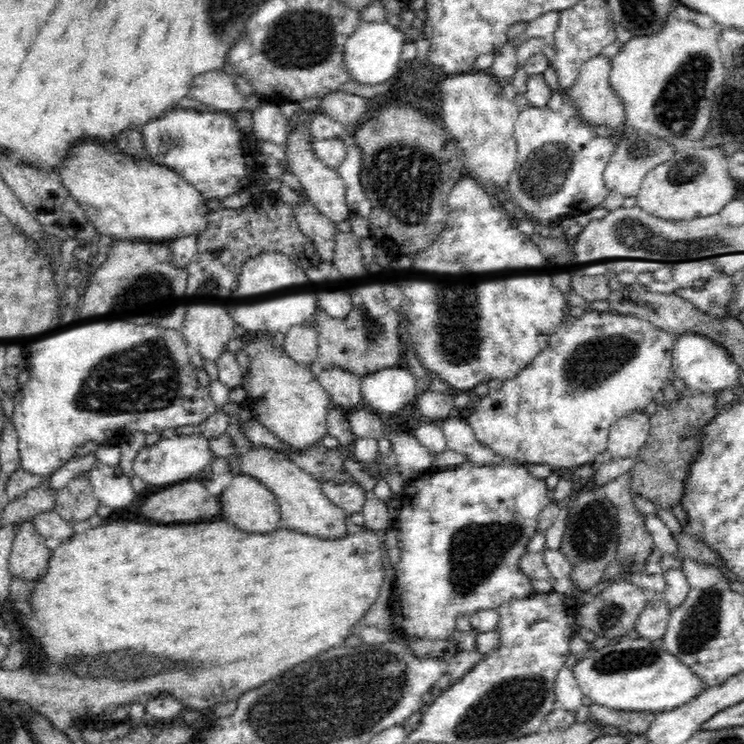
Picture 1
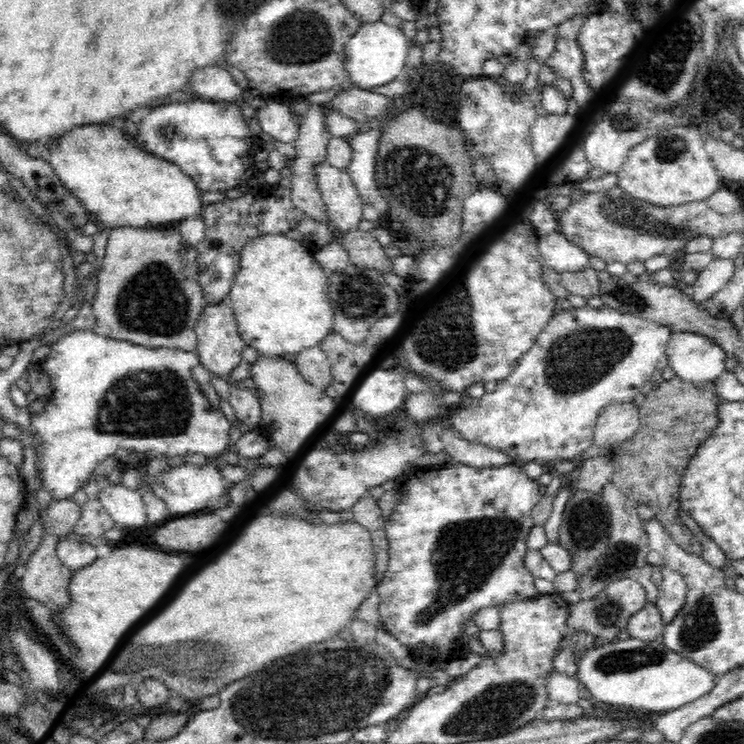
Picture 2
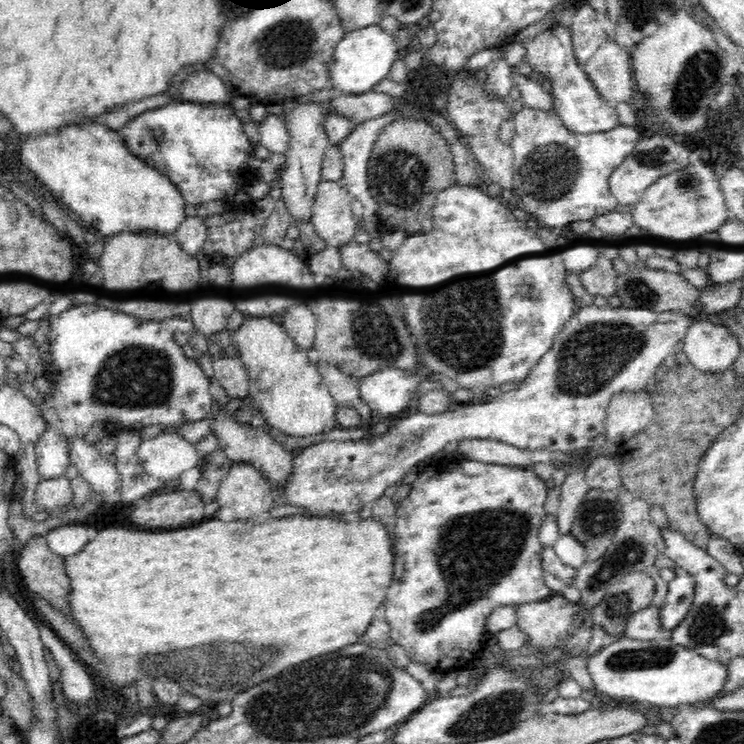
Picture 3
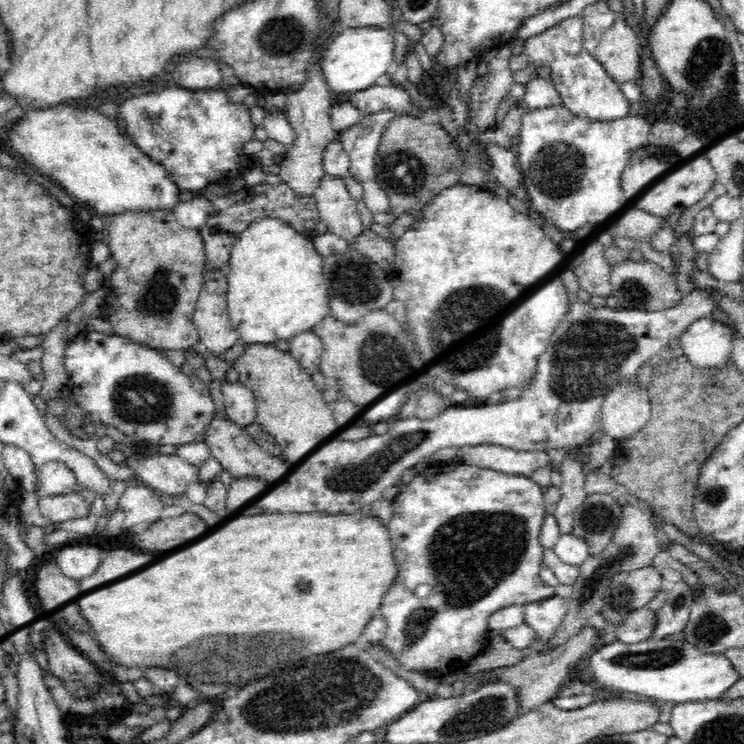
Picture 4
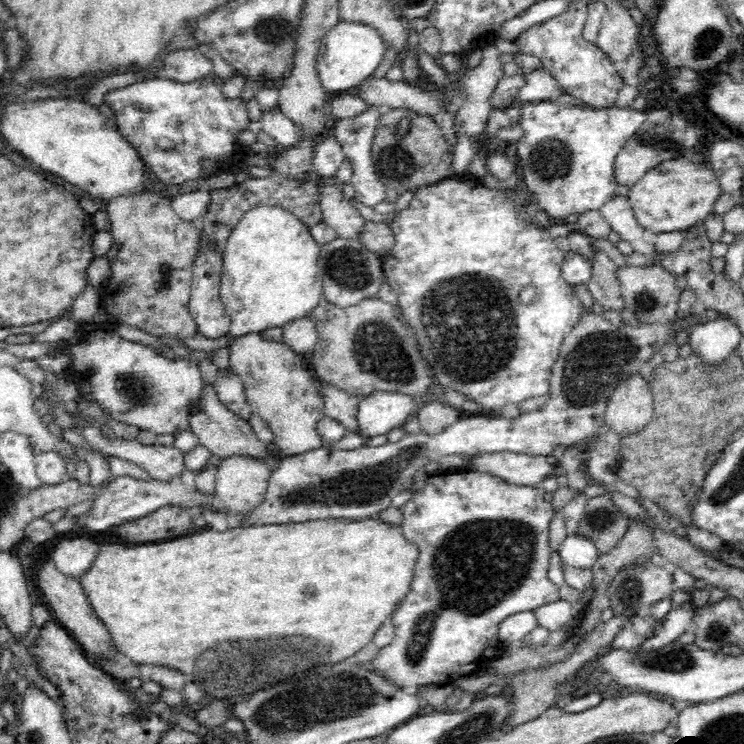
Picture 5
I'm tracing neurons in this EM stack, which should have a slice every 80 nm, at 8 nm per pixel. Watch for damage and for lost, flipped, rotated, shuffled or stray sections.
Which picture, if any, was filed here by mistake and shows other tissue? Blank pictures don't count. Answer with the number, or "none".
none

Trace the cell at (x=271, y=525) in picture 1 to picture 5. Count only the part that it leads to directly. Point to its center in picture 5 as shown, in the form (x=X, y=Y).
(x=241, y=482)

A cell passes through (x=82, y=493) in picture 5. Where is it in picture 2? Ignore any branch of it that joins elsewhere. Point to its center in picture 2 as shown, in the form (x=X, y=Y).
(x=60, y=518)

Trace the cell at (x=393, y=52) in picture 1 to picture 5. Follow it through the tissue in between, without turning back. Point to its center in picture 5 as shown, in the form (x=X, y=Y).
(x=350, y=52)

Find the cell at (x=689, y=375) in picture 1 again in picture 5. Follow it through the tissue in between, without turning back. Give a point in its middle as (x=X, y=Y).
(x=716, y=341)

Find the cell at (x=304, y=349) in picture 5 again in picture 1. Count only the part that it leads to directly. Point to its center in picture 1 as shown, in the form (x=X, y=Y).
(x=301, y=343)

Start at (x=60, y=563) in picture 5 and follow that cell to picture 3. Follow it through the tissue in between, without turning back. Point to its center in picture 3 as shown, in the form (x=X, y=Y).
(x=68, y=541)

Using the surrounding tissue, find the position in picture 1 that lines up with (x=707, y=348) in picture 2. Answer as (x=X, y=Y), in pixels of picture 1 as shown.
(x=717, y=349)

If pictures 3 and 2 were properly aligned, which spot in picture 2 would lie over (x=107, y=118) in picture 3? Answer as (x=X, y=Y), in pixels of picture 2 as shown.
(x=112, y=111)

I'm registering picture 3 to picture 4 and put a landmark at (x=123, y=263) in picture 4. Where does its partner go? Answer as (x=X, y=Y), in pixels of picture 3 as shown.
(x=120, y=278)

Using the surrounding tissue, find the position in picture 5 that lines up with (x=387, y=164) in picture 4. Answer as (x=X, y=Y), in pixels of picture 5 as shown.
(x=382, y=157)

